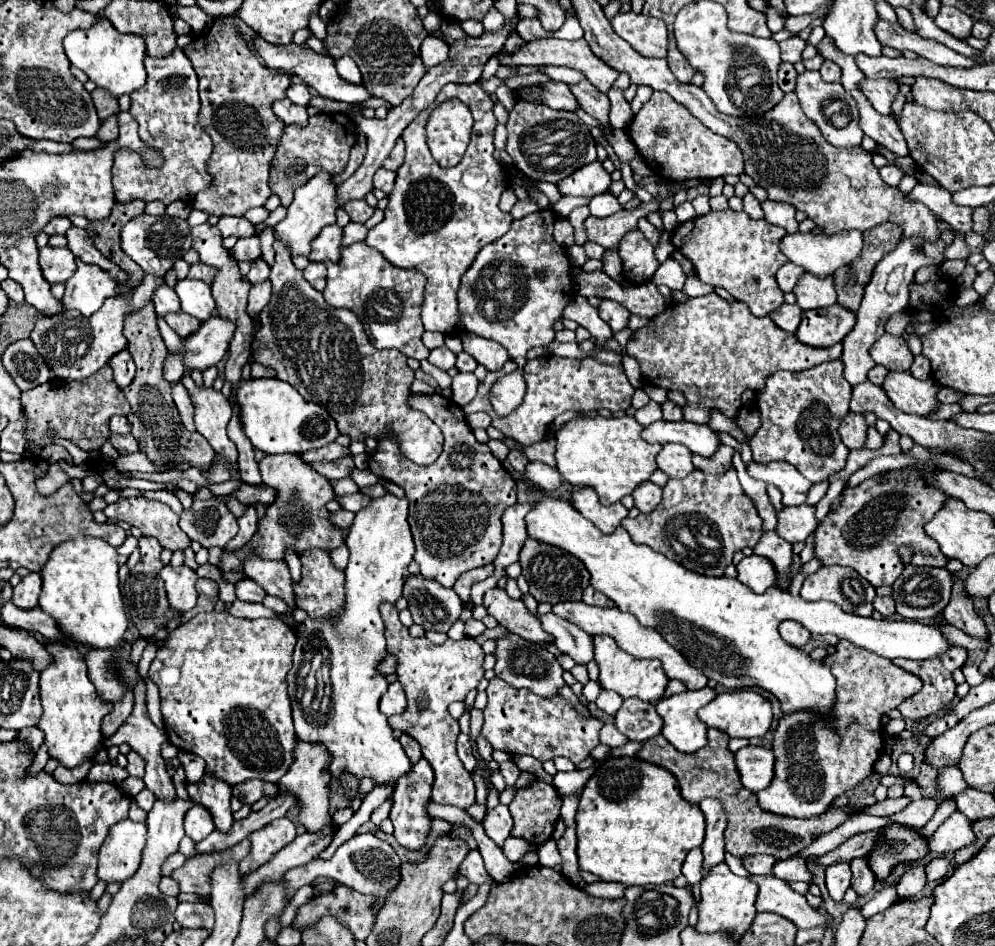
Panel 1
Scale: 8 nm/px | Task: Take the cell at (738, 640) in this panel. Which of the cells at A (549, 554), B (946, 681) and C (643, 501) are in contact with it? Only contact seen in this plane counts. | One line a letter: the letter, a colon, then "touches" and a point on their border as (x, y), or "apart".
A: touches (564, 553)
B: touches (922, 659)
C: apart

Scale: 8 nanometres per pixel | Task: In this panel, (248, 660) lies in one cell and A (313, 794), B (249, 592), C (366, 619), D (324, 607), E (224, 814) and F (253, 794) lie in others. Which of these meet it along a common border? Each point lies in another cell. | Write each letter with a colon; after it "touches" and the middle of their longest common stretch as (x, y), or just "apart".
A: touches (292, 760)
B: apart
C: touches (287, 685)
D: apart
E: touches (219, 778)
F: touches (255, 778)

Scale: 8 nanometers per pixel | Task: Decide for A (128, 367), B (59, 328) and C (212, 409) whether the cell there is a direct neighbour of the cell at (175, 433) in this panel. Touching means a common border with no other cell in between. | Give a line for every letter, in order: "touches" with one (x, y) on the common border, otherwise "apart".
A: touches (135, 368)
B: touches (126, 318)
C: touches (207, 441)

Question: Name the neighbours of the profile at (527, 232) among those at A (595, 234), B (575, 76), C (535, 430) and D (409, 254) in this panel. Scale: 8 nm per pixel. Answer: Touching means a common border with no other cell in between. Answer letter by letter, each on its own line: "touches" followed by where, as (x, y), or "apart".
A: apart
B: apart
C: touches (515, 362)
D: touches (469, 267)

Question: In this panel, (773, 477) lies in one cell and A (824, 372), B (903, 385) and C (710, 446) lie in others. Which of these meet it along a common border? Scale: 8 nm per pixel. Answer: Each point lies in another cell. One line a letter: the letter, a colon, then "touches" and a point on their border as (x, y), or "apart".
A: touches (788, 463)
B: apart
C: apart

